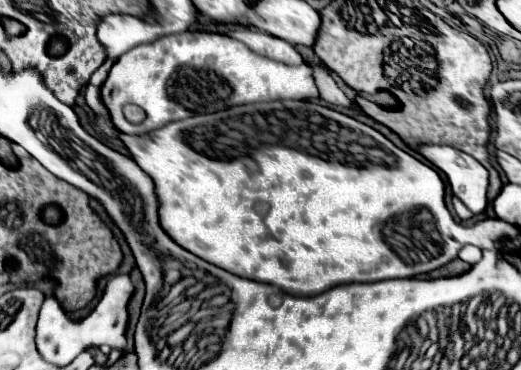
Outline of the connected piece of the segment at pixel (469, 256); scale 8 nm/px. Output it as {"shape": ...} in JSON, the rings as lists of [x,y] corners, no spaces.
{"shape":[[[466,245],[461,249],[458,257],[460,257],[462,261],[474,265],[474,263],[478,263],[478,261],[482,259],[482,251],[473,245]]]}

